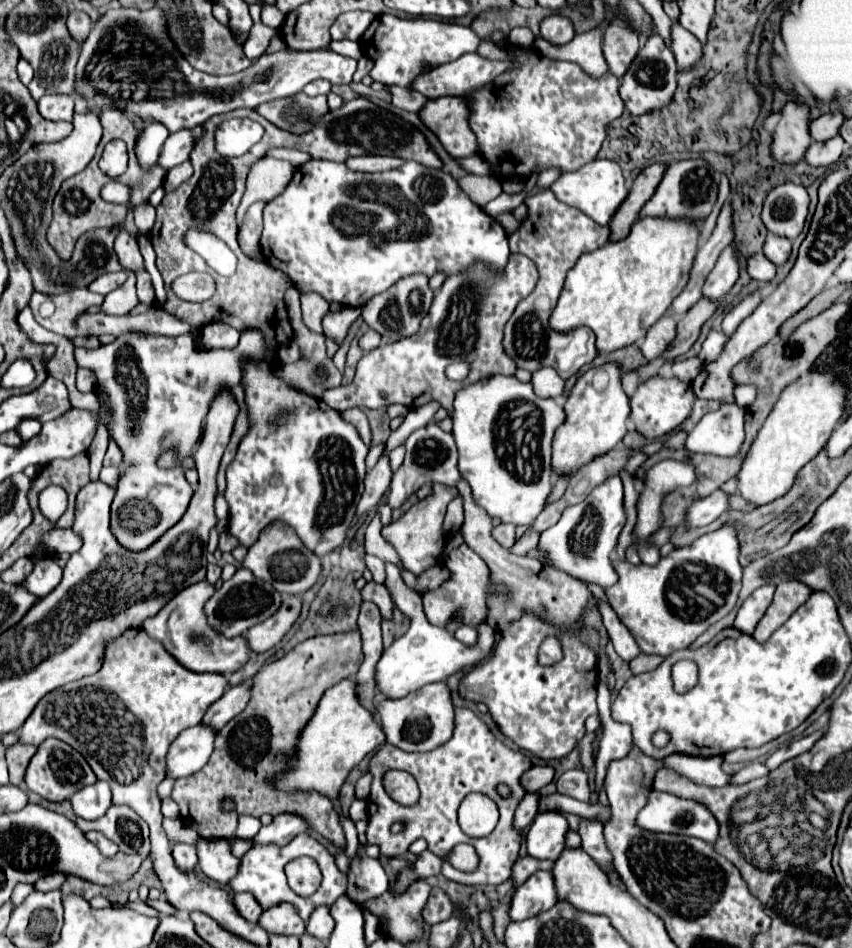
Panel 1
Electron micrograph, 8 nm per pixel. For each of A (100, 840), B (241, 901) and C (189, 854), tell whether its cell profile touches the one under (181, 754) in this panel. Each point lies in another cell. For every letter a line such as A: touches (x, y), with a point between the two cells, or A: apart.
A: apart
B: apart
C: apart

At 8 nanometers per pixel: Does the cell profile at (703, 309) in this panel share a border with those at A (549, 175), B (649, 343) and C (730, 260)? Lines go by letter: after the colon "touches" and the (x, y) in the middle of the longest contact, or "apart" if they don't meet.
A: apart
B: touches (674, 339)
C: touches (711, 298)

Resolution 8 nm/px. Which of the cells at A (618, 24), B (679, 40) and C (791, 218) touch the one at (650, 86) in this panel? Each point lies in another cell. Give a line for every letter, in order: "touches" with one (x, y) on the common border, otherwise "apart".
A: touches (631, 63)
B: touches (675, 60)
C: apart

